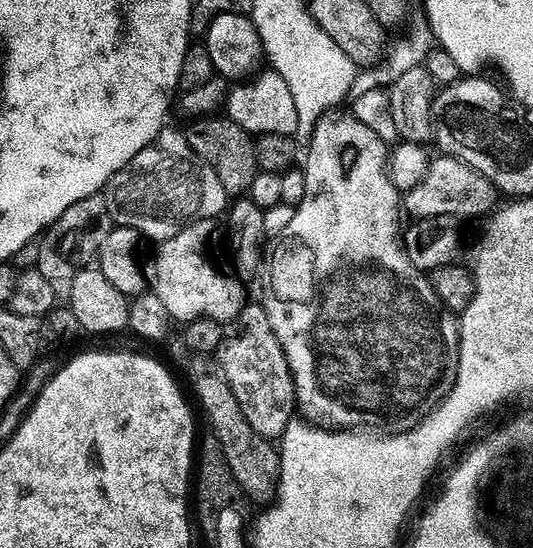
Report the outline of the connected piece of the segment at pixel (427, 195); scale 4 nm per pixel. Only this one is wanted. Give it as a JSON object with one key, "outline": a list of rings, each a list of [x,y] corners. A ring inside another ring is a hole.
{"outline":[[[436,156],[429,161],[428,171],[422,180],[403,195],[402,206],[416,220],[436,220],[432,218],[444,218],[447,214],[452,218],[476,218],[479,214],[491,215],[497,205],[496,198],[496,186],[486,176],[482,176],[482,172],[457,158]]]}

